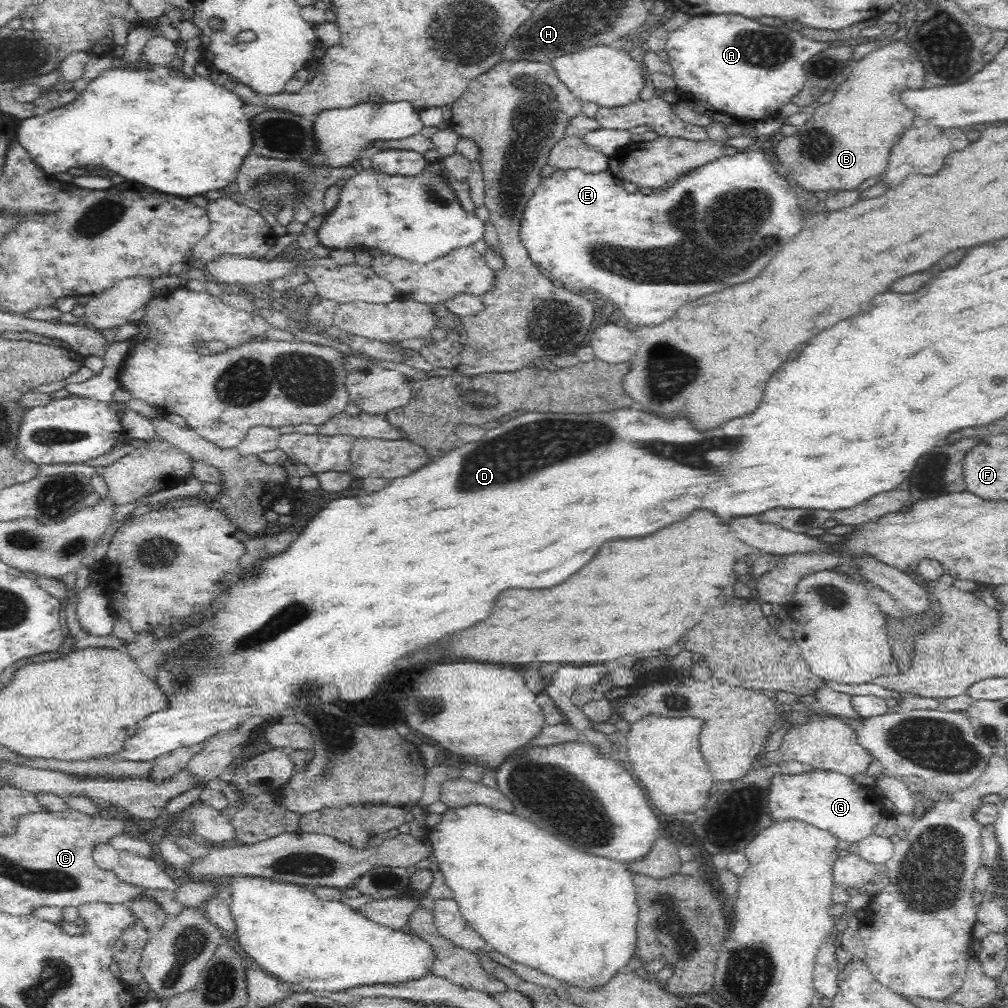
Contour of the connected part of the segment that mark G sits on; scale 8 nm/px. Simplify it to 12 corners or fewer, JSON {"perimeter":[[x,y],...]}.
{"perimeter":[[822,769],[774,776],[775,821],[849,843],[887,814],[870,782]]}

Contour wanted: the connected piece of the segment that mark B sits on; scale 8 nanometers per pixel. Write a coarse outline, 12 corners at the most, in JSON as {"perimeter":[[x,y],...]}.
{"perimeter":[[905,41],[856,62],[776,148],[806,196],[882,175],[924,87]]}

